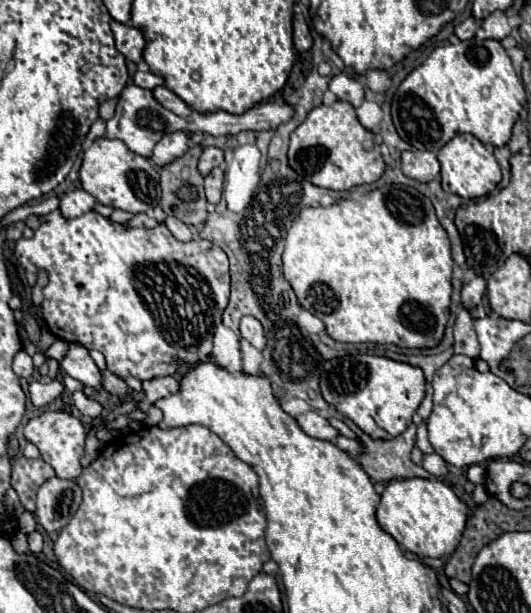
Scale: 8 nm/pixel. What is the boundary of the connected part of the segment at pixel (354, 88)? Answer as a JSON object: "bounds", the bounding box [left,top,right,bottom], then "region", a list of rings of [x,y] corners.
{"bounds":[329,74,365,108],"region":[[[337,74],[337,76],[333,76],[333,80],[329,82],[329,90],[331,90],[339,100],[351,102],[355,108],[365,100],[365,96],[363,96],[363,86],[361,86],[355,78],[349,78],[347,74]]]}

